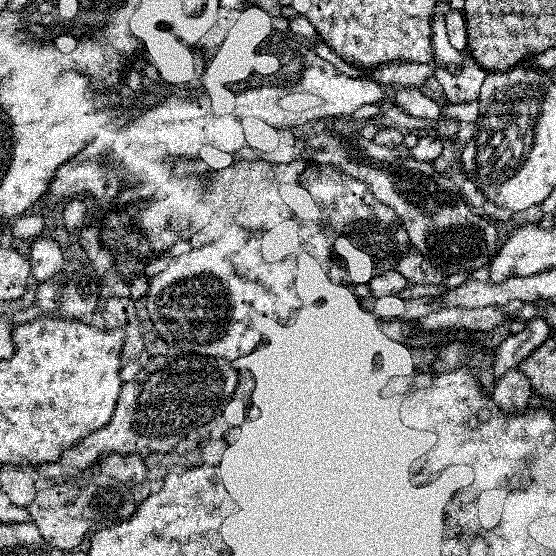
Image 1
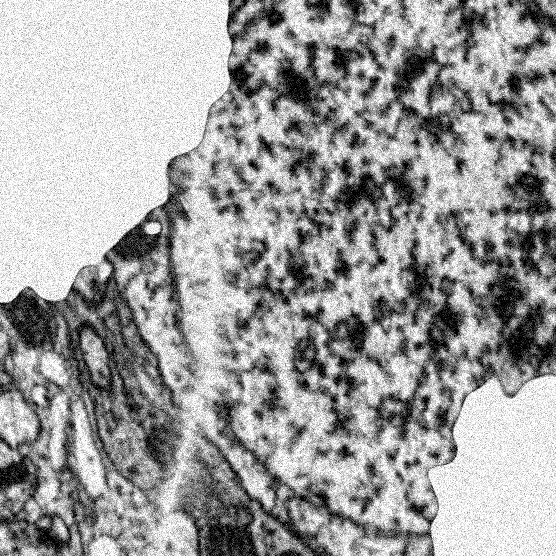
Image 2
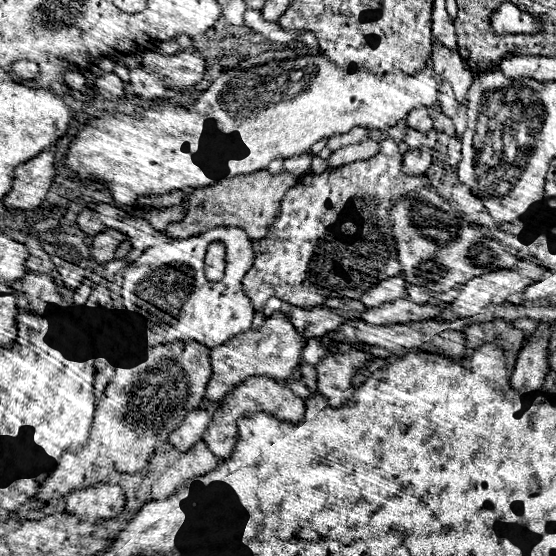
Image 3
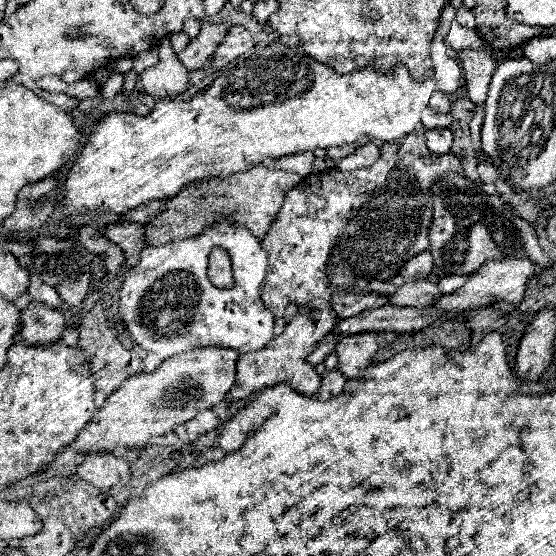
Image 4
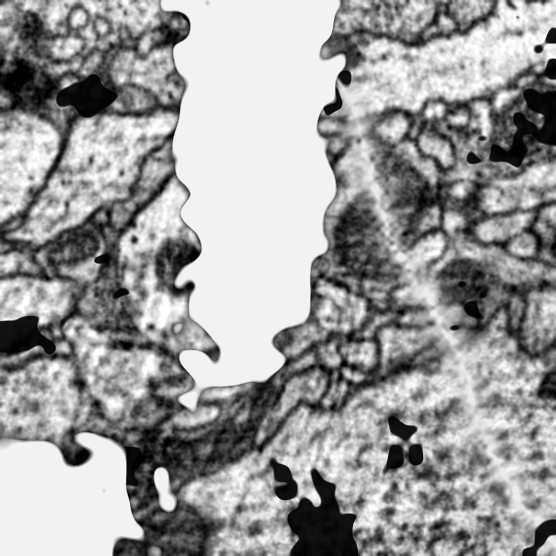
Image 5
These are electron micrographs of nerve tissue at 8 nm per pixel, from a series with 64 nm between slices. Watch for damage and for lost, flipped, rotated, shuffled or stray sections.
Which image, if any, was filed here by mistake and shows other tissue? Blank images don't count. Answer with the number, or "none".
2

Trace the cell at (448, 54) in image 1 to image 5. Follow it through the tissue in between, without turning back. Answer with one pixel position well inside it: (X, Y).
(459, 119)

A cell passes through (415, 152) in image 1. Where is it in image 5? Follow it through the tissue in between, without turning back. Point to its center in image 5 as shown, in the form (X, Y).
(431, 144)

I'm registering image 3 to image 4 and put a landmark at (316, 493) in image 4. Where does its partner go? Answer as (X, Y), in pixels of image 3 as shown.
(336, 506)

